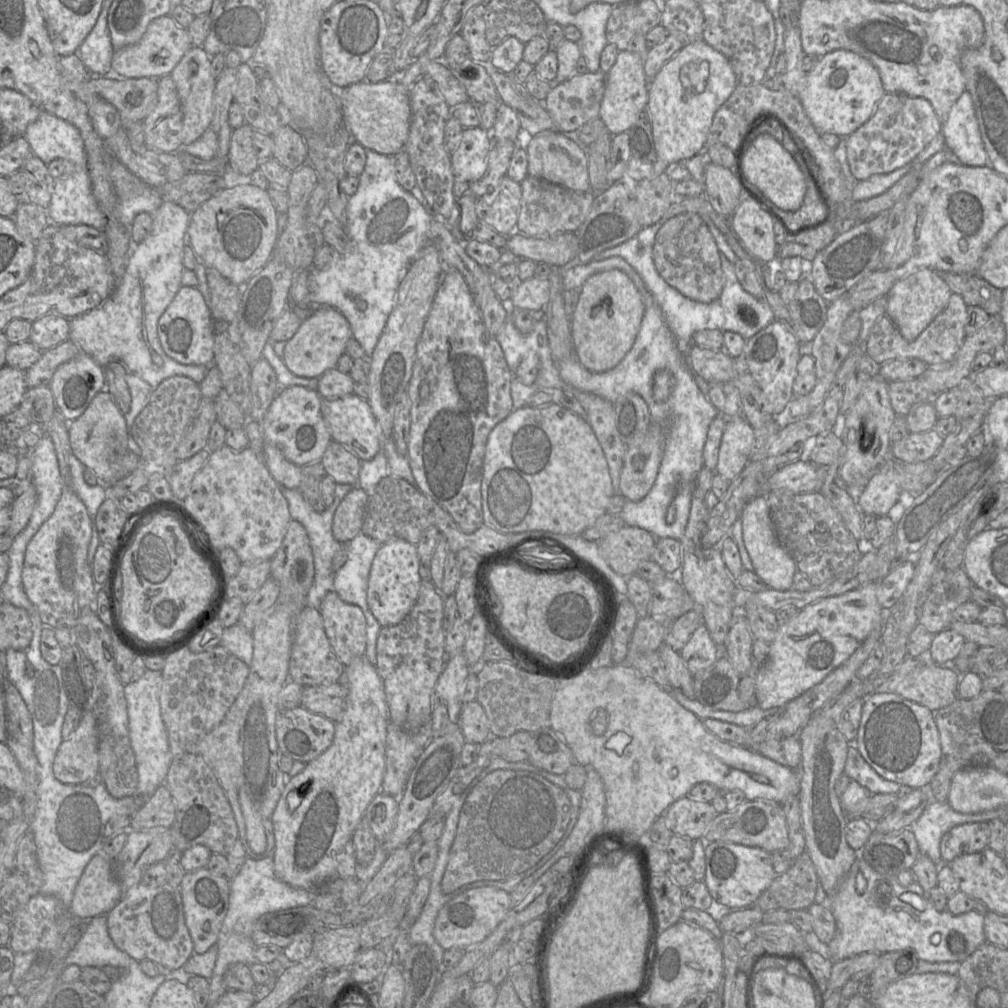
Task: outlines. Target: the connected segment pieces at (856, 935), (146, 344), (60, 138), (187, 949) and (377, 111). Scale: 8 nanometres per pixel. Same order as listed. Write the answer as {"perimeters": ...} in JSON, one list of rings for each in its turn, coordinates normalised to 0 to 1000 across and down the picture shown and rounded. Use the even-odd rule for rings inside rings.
{"perimeters":[[[[852,846],[829,885],[820,889],[820,898],[829,914],[829,927],[818,938],[818,946],[826,954],[861,944],[876,946],[906,941],[911,950],[919,954],[954,955],[978,936],[976,907],[966,903],[952,908],[944,908],[940,903],[931,904],[911,876],[893,878],[889,870],[869,865]],[[852,865],[860,875],[857,885],[849,882]],[[928,926],[933,927],[931,938],[923,934]]],[[[162,199],[151,212],[151,227],[139,241],[133,243],[128,254],[124,271],[108,296],[97,305],[68,316],[68,337],[75,341],[80,349],[90,353],[99,363],[111,359],[119,359],[126,368],[148,380],[152,386],[170,373],[184,373],[198,381],[204,373],[206,365],[199,362],[177,360],[163,349],[158,338],[157,317],[173,297],[179,284],[183,269],[182,247],[189,211],[169,199]]],[[[42,110],[38,117],[27,125],[23,136],[28,140],[33,153],[46,164],[55,158],[64,159],[64,170],[59,177],[55,178],[54,189],[46,208],[50,221],[87,223],[102,228],[106,218],[99,209],[91,190],[86,155],[78,129],[72,123]]],[[[139,875],[124,884],[116,898],[105,908],[107,926],[114,938],[138,954],[147,951],[159,956],[167,963],[180,963],[191,946],[191,934],[184,917],[178,880],[171,879],[168,876],[148,880]]],[[[392,77],[375,82],[360,79],[335,89],[341,121],[350,139],[362,148],[383,155],[390,155],[401,149],[407,128],[407,89]]]]}

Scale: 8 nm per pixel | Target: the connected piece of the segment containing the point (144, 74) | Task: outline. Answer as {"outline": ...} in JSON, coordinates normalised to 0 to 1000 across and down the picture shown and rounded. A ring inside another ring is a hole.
{"outline":[[[169,15],[159,16],[149,22],[141,38],[136,43],[113,51],[110,66],[123,78],[159,78],[170,73],[190,46],[186,29],[179,27]]]}

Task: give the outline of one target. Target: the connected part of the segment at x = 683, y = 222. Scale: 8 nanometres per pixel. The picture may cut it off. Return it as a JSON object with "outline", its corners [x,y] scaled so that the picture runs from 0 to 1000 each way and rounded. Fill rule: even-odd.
{"outline":[[[674,212],[654,227],[648,244],[648,259],[655,274],[686,298],[705,301],[717,289],[718,272],[713,248],[702,224],[692,212]]]}

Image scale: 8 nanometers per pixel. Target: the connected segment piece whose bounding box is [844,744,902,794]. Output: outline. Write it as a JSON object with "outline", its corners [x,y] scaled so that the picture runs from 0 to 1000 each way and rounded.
{"outline":[[[846,738],[841,742],[837,769],[858,781],[864,788],[892,787],[895,783],[893,778],[871,769]]]}

